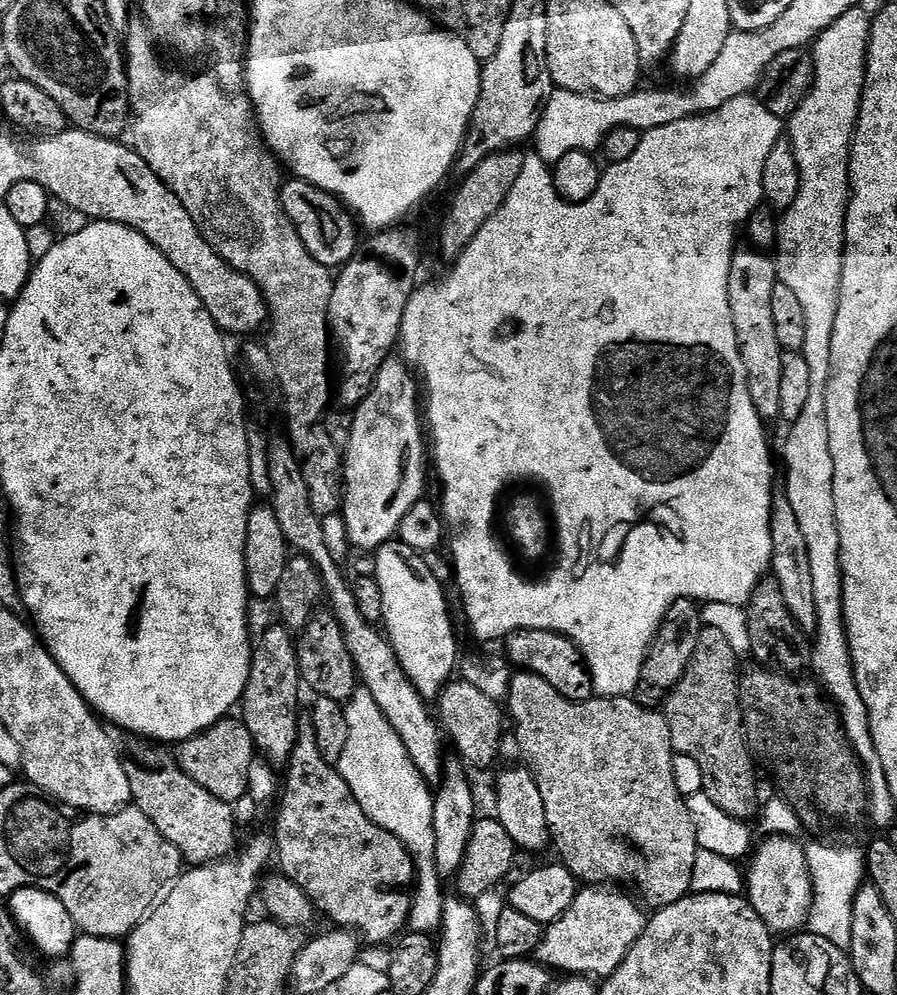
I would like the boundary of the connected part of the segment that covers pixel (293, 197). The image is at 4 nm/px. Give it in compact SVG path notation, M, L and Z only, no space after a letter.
M288 178L283 181L280 189L280 209L286 214L294 230L298 230L298 238L302 238L302 246L306 246L314 262L322 262L322 266L330 270L339 270L357 255L357 221L353 213L349 212L331 192L323 192L305 180Z

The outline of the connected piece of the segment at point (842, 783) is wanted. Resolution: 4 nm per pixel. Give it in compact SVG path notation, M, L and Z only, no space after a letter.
M763 666L743 669L739 677L740 710L744 713L744 734L750 751L757 761L765 760L776 779L779 795L793 806L817 804L828 816L836 820L856 820L868 810L868 786L864 783L864 766L840 725L839 711L822 691L819 683L811 679L793 678Z

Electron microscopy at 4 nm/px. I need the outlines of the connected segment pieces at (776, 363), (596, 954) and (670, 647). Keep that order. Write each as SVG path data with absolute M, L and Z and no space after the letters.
M737 251L730 262L730 278L728 279L728 297L730 298L730 314L734 318L734 330L740 347L740 357L746 366L746 378L750 386L750 398L754 402L754 410L765 422L780 420L780 385L782 383L782 358L785 351L778 346L778 338L774 331L773 295L774 286L778 282L776 262L771 255L763 251Z
M600 886L581 887L574 902L570 902L570 910L545 927L544 937L534 953L535 959L549 970L564 972L560 974L585 978L612 976L648 925L645 909L631 895L623 896L620 892L623 891L605 890Z
M679 600L668 608L660 629L648 648L648 656L642 666L642 674L638 678L638 686L634 693L635 700L643 708L659 709L669 694L678 686L682 674L686 674L686 666L690 666L690 658L694 658L694 646L698 646L702 627L702 608L695 600Z

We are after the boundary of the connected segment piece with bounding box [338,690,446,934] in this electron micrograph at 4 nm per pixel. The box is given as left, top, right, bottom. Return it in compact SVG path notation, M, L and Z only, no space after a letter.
M357 690L353 693L344 704L344 713L350 734L338 765L340 776L346 786L350 786L364 813L408 847L416 867L408 928L413 932L435 933L440 926L446 896L440 893L442 877L434 862L434 794L429 781L424 780L414 762L410 762L402 738L398 738L394 726L386 722L386 714L378 710L378 702L374 702L368 692Z

